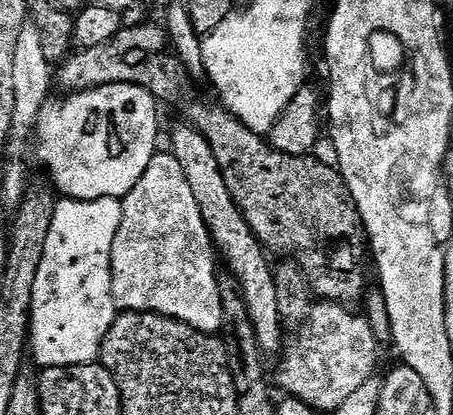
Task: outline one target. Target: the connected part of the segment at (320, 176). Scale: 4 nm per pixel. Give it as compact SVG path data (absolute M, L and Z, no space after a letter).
M144 23L141 27L125 26L103 45L69 54L55 68L54 83L64 93L125 83L146 89L161 104L176 99L184 114L181 116L210 141L210 150L222 169L222 177L226 177L226 189L230 189L230 197L234 197L261 246L271 254L273 251L295 261L308 278L313 296L345 305L359 304L365 298L369 284L364 266L370 263L370 243L356 202L339 170L331 162L316 159L315 154L282 153L274 149L265 136L242 125L242 121L219 102L196 99L197 88L172 50L163 26L155 27L152 23Z

